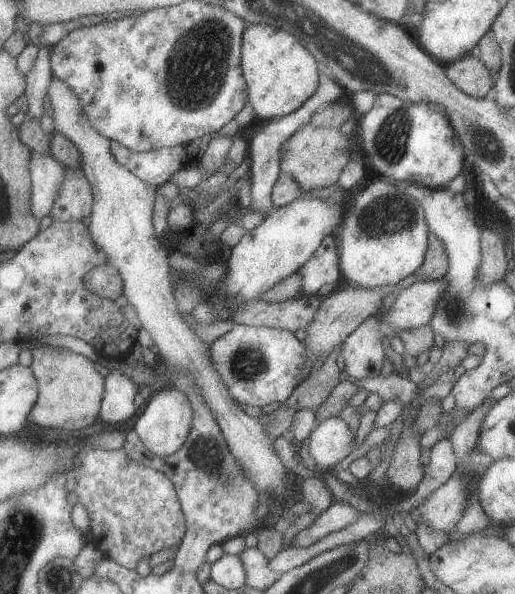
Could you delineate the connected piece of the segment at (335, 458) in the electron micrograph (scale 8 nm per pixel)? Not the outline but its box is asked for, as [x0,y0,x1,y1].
[308,416,356,470]

